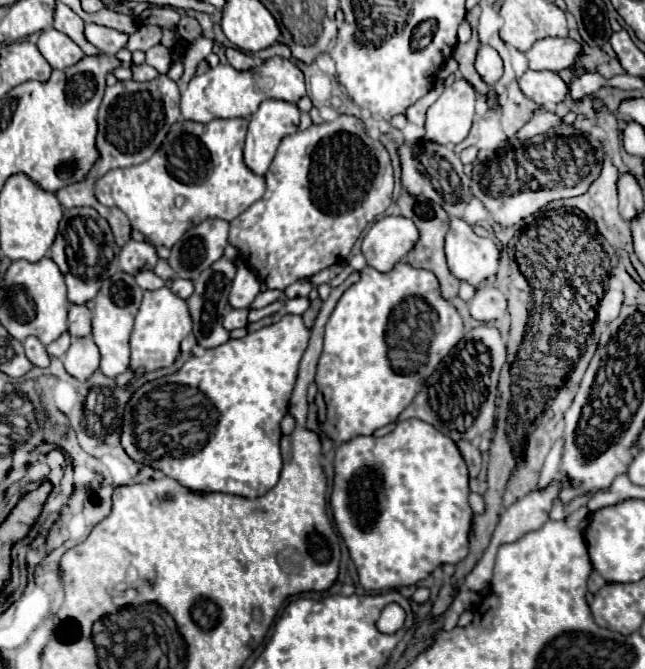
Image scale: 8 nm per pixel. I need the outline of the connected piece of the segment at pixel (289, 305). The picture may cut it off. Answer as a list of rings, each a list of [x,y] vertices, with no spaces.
[[[299,297],[287,300],[285,303],[285,312],[287,314],[302,315],[309,308],[310,300],[308,297]]]

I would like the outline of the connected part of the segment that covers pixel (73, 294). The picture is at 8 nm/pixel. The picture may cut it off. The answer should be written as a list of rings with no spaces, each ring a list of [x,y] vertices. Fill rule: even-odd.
[[[65,208],[63,218],[59,222],[57,238],[49,250],[49,258],[59,266],[65,284],[67,284],[67,298],[73,304],[85,304],[95,298],[103,282],[103,270],[111,270],[111,262],[107,256],[117,256],[119,246],[113,238],[113,232],[93,208]],[[103,250],[113,250],[111,254],[103,254]]]

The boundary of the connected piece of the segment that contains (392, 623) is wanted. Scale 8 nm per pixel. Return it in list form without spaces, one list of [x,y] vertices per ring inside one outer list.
[[[389,604],[381,612],[377,628],[381,628],[381,632],[397,632],[397,628],[401,628],[403,622],[405,622],[403,608],[399,604]]]

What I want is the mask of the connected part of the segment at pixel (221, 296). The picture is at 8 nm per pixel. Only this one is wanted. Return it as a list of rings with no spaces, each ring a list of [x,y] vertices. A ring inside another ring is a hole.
[[[223,256],[221,260],[217,260],[207,270],[201,272],[201,276],[195,280],[195,292],[187,298],[187,306],[193,320],[193,336],[197,338],[197,344],[203,348],[215,348],[225,340],[229,340],[229,332],[223,328],[221,318],[227,308],[227,294],[229,294],[233,276],[235,276],[235,264]]]

